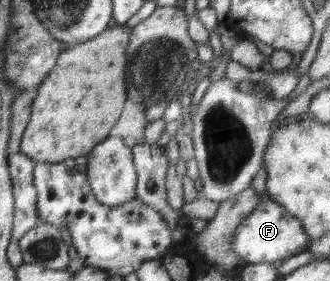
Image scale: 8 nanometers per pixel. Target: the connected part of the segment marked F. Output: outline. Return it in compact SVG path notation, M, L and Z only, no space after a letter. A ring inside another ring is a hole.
M268 197L261 198L255 210L239 222L235 236L231 238L231 249L249 265L285 260L306 249L308 245L309 235L305 233L301 219L292 216L281 204L276 204Z

